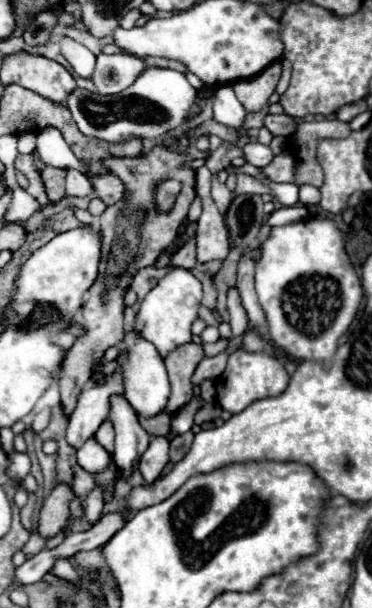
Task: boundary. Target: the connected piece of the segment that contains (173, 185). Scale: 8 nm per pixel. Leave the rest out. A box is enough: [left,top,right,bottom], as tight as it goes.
[154,180,182,212]

